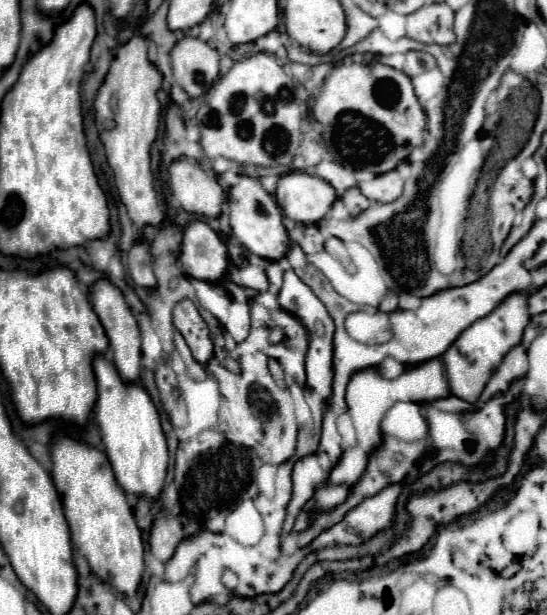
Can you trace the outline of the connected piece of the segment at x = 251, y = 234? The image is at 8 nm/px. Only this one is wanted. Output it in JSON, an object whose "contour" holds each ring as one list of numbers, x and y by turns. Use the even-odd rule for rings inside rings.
{"contour":[[241,176,239,182,229,190,229,210,231,210,231,228,233,236,253,254,267,258,267,260,279,260,285,256,287,248,291,246,291,240,287,236,285,226,281,224,281,208,273,200,271,194,267,194,257,178]]}

